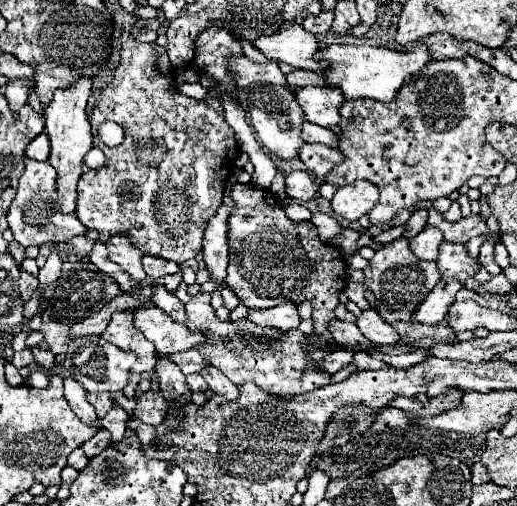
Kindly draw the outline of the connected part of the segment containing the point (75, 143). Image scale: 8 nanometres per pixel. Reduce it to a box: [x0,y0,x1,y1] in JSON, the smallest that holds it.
[44,76,92,212]

